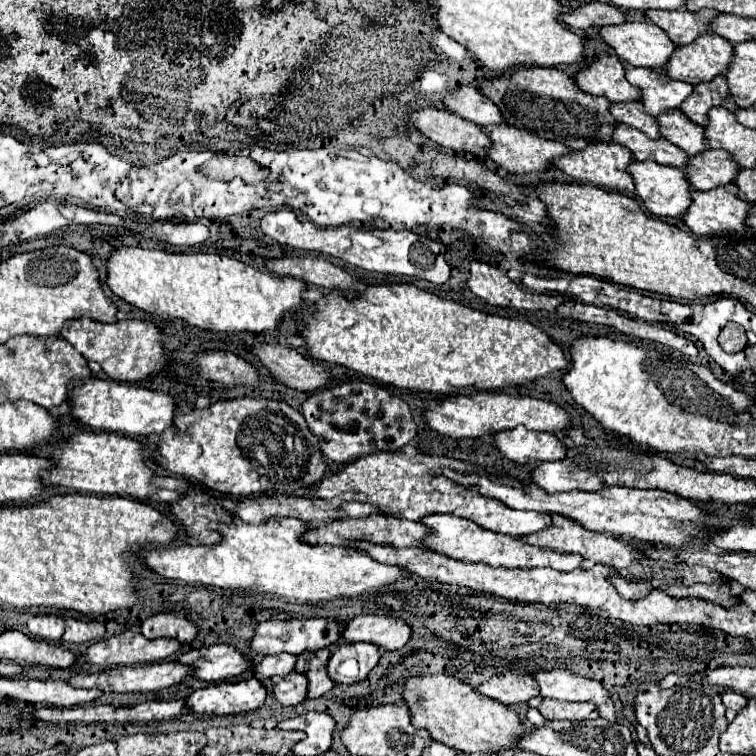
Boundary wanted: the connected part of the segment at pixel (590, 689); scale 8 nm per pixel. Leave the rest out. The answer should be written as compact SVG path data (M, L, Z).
M551 669L551 671L533 671L531 673L541 687L541 697L551 697L559 701L593 701L599 707L599 715L611 717L615 721L615 705L611 695L603 689L603 685L593 679L575 675L567 669Z

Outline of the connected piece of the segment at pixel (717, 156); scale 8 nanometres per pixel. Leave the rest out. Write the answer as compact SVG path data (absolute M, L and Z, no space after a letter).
M707 149L689 157L689 161L685 163L685 167L681 167L681 171L685 173L685 179L693 189L707 191L731 183L739 167L737 163L733 163L733 159L729 159L729 155L725 155L725 151Z

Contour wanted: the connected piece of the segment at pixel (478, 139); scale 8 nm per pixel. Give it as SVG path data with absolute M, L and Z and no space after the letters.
M425 107L409 115L411 125L421 131L425 137L437 145L453 151L465 151L475 157L483 157L483 151L489 147L489 137L481 127L469 123L445 109Z

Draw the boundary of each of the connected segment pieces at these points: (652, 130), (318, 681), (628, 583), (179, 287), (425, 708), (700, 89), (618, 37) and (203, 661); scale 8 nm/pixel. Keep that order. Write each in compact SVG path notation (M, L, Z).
M627 101L627 103L611 103L609 113L619 121L627 123L639 131L643 131L651 139L659 139L657 135L657 123L651 115L645 115L639 101Z
M319 649L319 651L315 651L315 653L309 655L311 667L309 667L309 671L305 673L305 675L309 677L309 693L307 693L309 699L321 697L323 693L327 693L329 689L335 687L335 683L333 683L333 681L329 679L329 675L327 675L329 655L331 655L329 649Z
M615 575L609 577L609 581L625 599L641 599L651 591L651 581L647 579L625 579L621 575Z
M121 247L111 253L107 259L107 285L109 289L127 301L129 305L169 319L183 319L193 327L207 331L249 331L261 333L275 329L279 317L297 305L301 305L301 293L305 285L293 277L279 277L269 271L253 269L233 257L211 255L211 253L165 253L165 251L149 251L141 247Z
M443 673L409 677L403 685L403 701L411 711L413 727L427 729L433 741L463 753L497 753L499 749L505 749L505 745L517 743L519 735L529 731L529 725L523 727L511 707L497 703L457 677Z
M717 75L711 81L697 83L693 87L693 93L681 103L681 113L687 119L691 119L693 123L705 125L705 111L709 111L709 107L721 105L721 101L727 95L729 95L729 91L727 91L725 77Z
M625 21L621 25L601 27L599 35L611 49L615 49L621 61L627 61L633 67L661 69L675 51L675 43L653 23Z
M209 645L203 649L193 649L181 655L179 661L193 665L193 677L207 683L233 679L251 667L249 657L231 645Z

